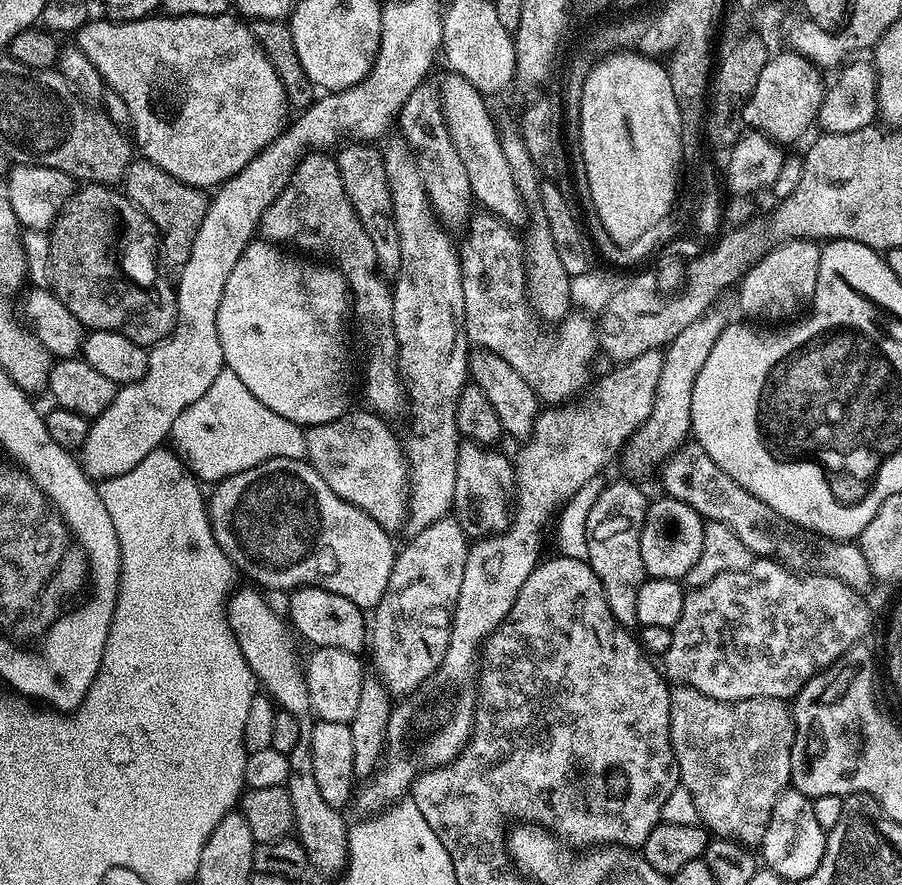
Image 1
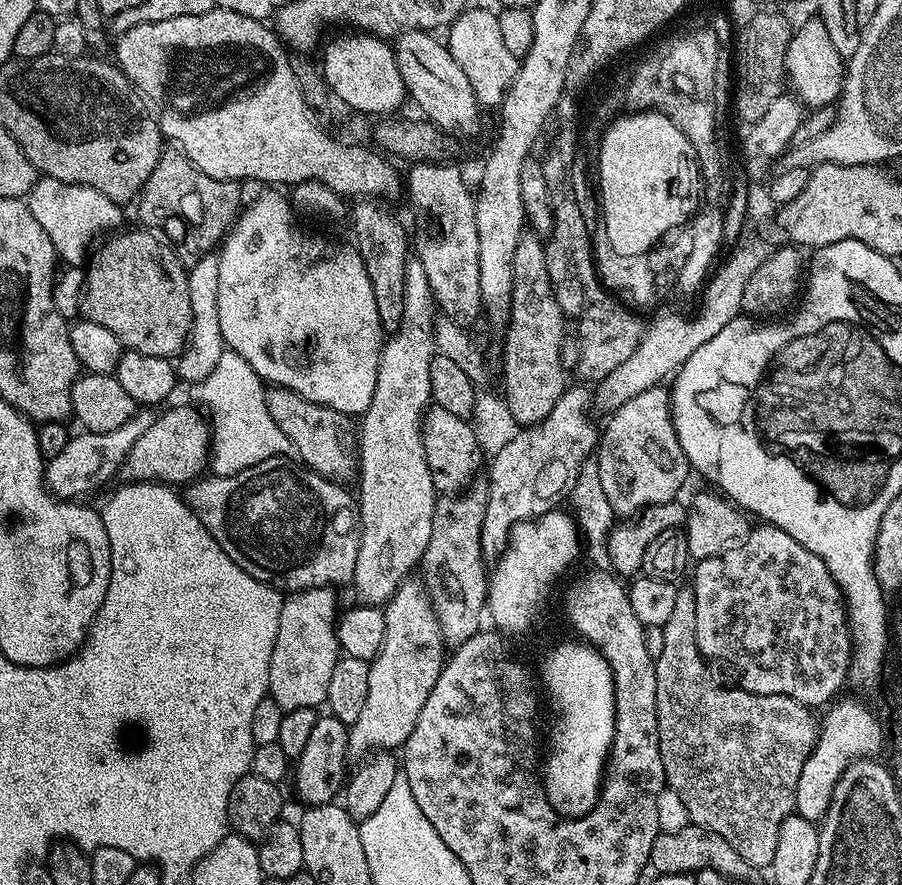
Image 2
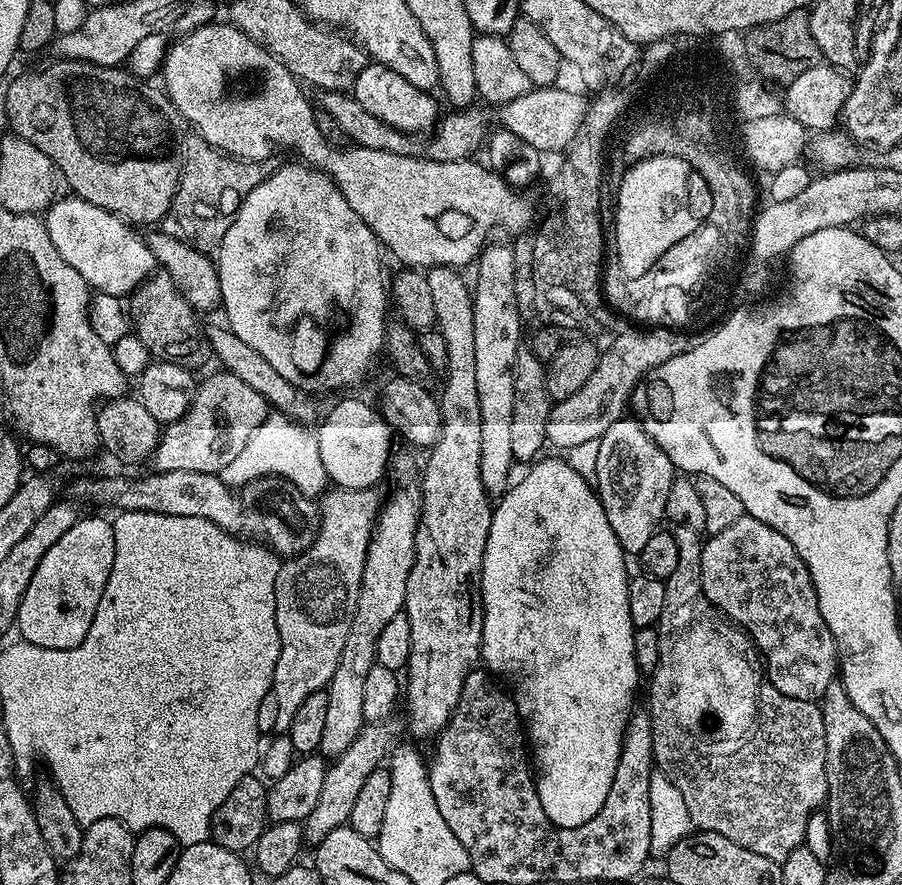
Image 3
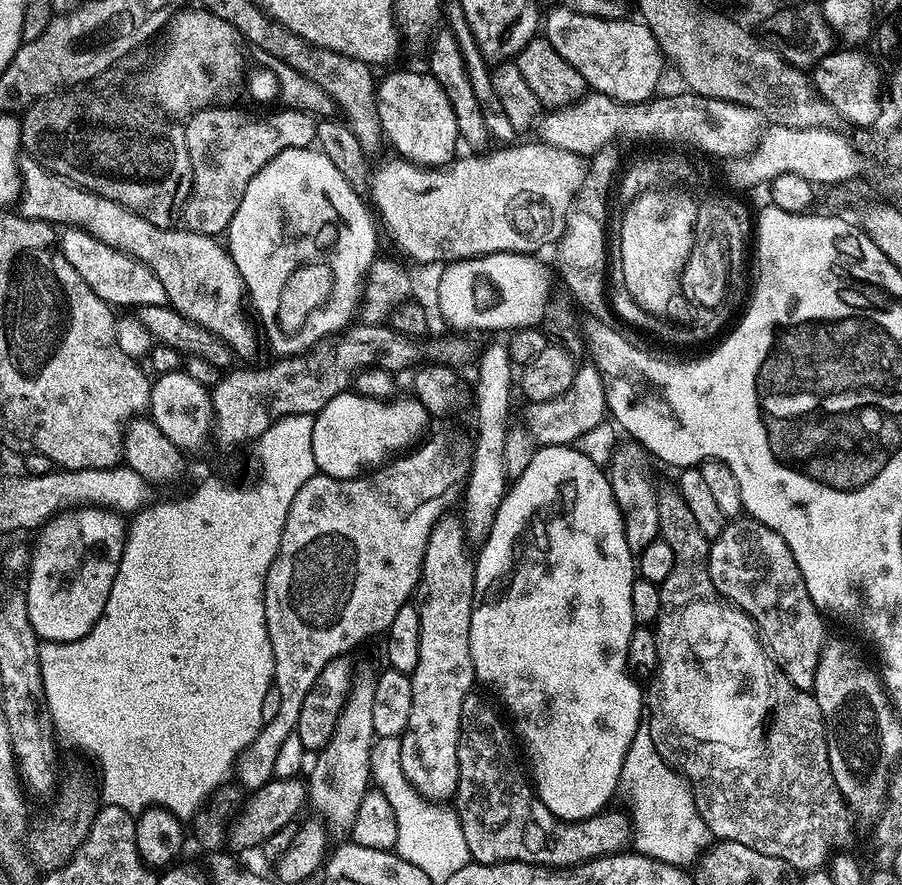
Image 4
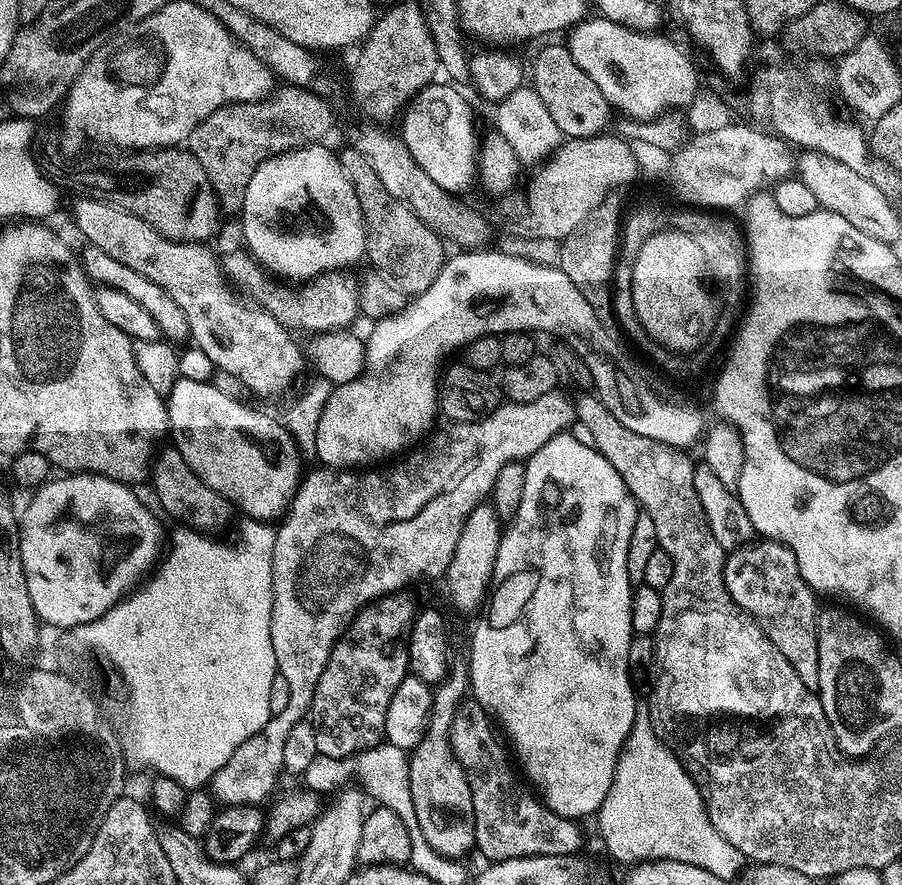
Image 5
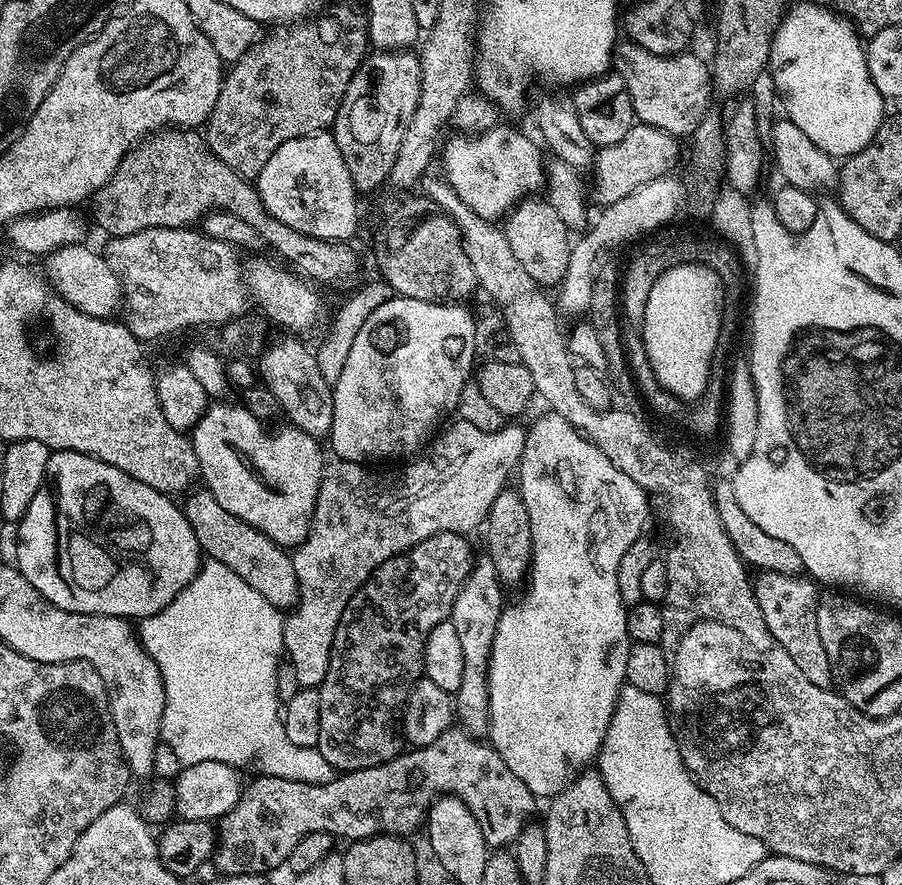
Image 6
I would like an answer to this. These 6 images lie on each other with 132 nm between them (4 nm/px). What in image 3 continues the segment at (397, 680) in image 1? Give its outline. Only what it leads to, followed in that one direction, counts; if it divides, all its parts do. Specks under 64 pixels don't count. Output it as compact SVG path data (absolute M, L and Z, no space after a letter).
M392 722L368 724L360 731L358 738L350 742L348 749L342 755L335 757L328 767L326 782L322 782L322 795L318 798L318 806L314 806L314 810L310 810L310 814L302 822L304 839L309 845L320 844L330 830L342 828L348 824L350 810L354 810L354 801L358 798L358 790L362 790L366 778L370 778L373 770L385 763L394 744L392 735L395 732L396 728Z

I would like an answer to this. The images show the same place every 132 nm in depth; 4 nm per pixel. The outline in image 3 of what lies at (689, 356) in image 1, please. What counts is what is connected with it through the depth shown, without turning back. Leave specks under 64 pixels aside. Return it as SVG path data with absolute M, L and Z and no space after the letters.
M628 419L616 420L614 426L600 436L594 487L606 510L610 530L614 530L622 550L629 557L636 558L642 550L646 550L646 542L661 531L660 520L665 519L671 484L678 472L673 468L666 450L662 450L662 446L646 434L639 419Z

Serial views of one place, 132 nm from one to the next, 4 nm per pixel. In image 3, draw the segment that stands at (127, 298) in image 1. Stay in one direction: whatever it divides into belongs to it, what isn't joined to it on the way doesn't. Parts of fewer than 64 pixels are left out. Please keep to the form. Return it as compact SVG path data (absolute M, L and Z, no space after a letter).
M157 270L132 293L130 297L130 324L134 334L146 346L149 357L166 364L177 364L189 370L197 370L212 356L207 335L196 329L198 313L182 298L178 286L170 274Z

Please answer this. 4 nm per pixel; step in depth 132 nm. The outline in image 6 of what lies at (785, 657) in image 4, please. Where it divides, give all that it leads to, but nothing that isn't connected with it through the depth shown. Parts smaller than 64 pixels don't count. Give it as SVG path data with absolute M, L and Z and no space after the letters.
M761 571L759 575L754 580L754 591L758 610L762 610L762 618L766 622L766 630L770 630L778 646L782 646L782 650L786 650L786 654L794 658L794 666L798 666L800 676L806 678L808 684L819 688L832 688L830 662L818 634L817 585L803 575L791 576L769 571Z

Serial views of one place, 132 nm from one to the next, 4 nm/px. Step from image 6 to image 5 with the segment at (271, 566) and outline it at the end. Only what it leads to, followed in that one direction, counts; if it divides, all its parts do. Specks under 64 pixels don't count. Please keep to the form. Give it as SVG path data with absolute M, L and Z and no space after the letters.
M168 446L168 449L161 451L155 457L150 473L150 484L156 487L156 500L160 503L159 511L169 516L180 526L195 528L197 532L205 534L220 534L220 531L232 520L234 513L233 504L222 494L218 494L182 458L182 454L175 446Z

